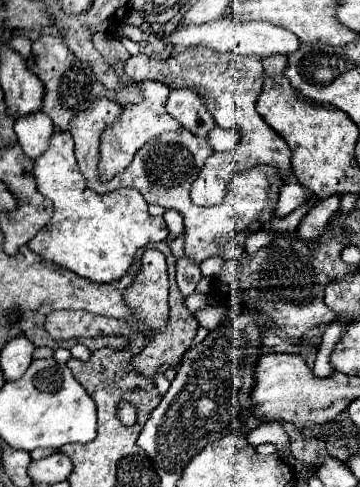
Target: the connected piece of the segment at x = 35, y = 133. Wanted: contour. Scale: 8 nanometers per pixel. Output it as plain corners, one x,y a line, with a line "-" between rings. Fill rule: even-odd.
34,113
16,121
18,143
22,145
22,151
26,151
30,159
40,157
48,149
48,141
52,133
54,133
54,125
44,113

